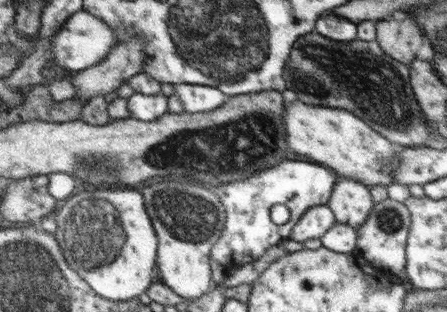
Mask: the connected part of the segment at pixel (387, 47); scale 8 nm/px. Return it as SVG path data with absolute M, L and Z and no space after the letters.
M395 16L389 22L377 21L375 31L381 51L406 67L415 60L424 40L421 28L404 16Z

